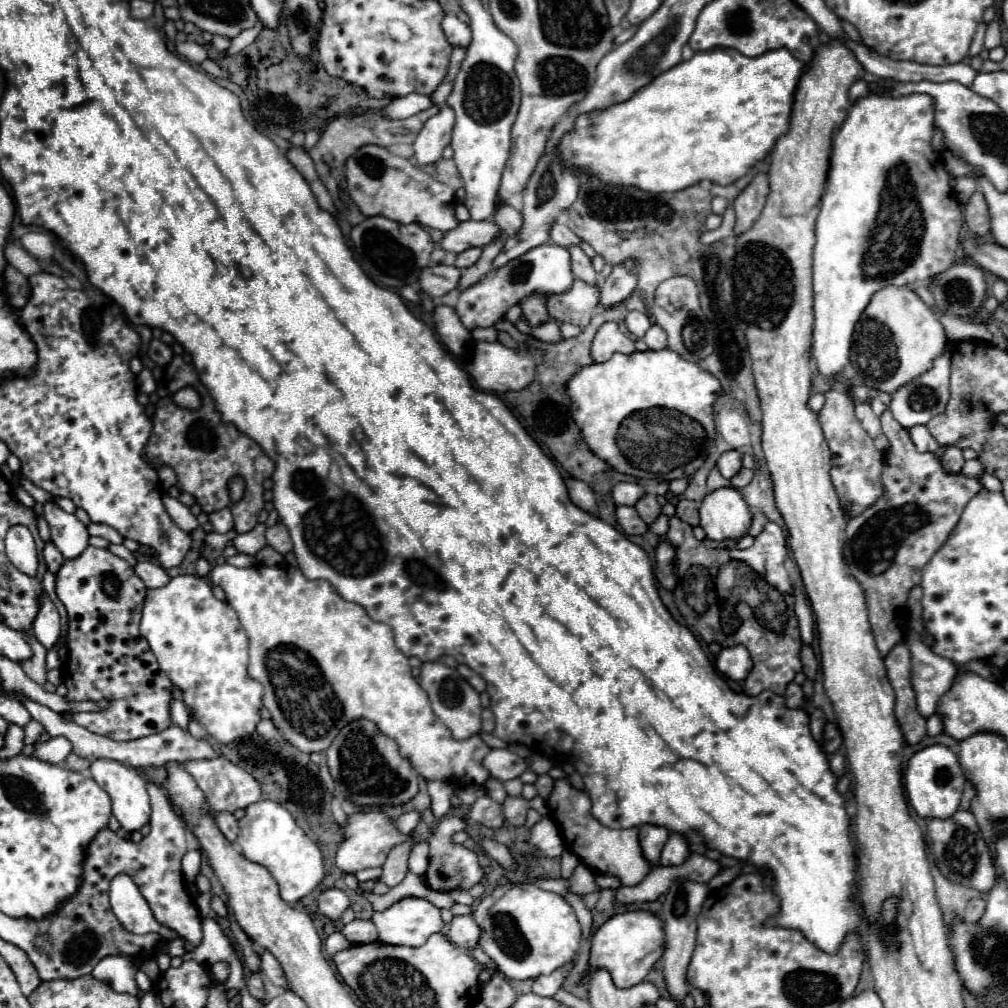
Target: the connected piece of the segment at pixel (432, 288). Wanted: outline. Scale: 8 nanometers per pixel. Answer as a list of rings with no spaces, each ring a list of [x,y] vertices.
[[[434,265],[434,267],[426,267],[420,273],[420,285],[422,291],[430,297],[442,297],[448,291],[452,291],[454,287],[458,287],[458,279],[460,279],[462,271],[458,267],[452,265]]]

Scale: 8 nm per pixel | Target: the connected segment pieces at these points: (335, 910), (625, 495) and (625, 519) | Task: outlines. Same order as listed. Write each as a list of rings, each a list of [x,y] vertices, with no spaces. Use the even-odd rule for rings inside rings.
[[[326,889],[318,897],[320,913],[334,921],[338,921],[342,917],[342,913],[348,909],[348,905],[350,905],[350,901],[342,889]]]
[[[618,483],[612,491],[616,505],[636,505],[638,499],[644,495],[646,495],[646,491],[638,483]]]
[[[618,507],[616,519],[626,535],[644,535],[648,531],[648,525],[638,517],[634,507]]]

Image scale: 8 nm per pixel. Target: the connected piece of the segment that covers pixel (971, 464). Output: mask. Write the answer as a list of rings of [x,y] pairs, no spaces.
[[[977,459],[966,460],[966,465],[962,469],[962,473],[966,477],[974,477],[974,479],[980,479],[984,475],[984,467],[980,465],[980,461]]]

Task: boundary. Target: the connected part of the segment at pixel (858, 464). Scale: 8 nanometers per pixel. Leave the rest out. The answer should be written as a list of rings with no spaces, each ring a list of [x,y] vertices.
[[[828,391],[826,393],[826,405],[818,413],[818,421],[824,431],[824,439],[828,441],[828,447],[832,451],[830,479],[838,493],[840,507],[848,517],[856,517],[866,507],[872,507],[876,499],[882,497],[884,457],[874,447],[874,441],[870,439],[870,435],[862,429],[862,423],[854,415],[854,403],[844,391]]]

